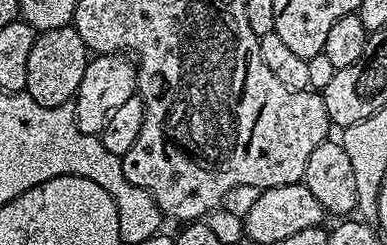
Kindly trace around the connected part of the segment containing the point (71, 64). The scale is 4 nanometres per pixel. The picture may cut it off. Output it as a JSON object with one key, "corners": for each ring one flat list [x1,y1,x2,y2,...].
{"corners":[[73,25,40,31,31,47,27,63,27,82,24,93,44,106,64,106,72,103,83,80,91,51,83,44,83,36]]}

